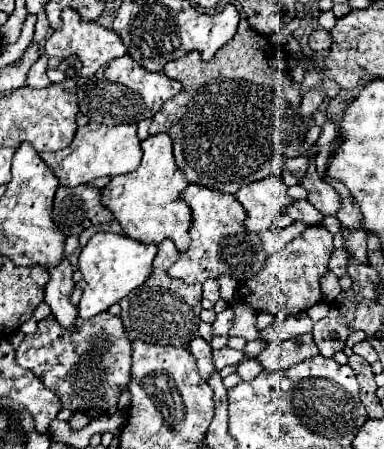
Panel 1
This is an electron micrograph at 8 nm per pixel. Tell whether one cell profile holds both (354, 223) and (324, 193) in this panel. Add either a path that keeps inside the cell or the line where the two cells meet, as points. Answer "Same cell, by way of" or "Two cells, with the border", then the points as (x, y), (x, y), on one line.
Two cells, with the border (323, 180), (328, 182), (328, 184), (331, 184), (340, 193), (341, 208), (337, 216)

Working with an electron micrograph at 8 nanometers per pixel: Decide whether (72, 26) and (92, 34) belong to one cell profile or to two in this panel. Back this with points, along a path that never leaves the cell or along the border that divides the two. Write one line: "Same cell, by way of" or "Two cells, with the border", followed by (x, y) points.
Same cell, by way of (85, 33)

